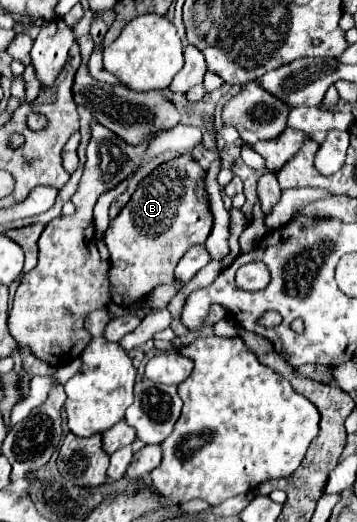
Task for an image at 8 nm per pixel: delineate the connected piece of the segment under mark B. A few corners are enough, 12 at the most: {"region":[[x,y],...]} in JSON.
{"region":[[182,155],[140,181],[110,221],[114,303],[174,281],[212,229]]}

